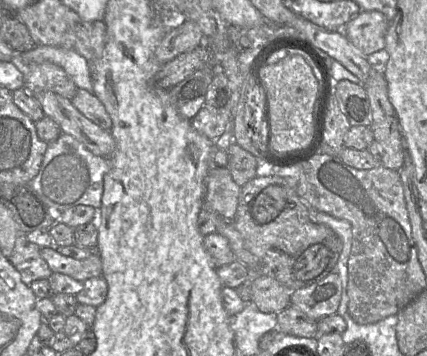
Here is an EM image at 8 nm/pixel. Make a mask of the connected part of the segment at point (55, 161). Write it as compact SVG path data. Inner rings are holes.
M65 133L47 144L39 172L28 185L49 206L51 216L57 222L59 213L77 205L100 209L103 178L110 168L108 159L93 154L82 143Z

